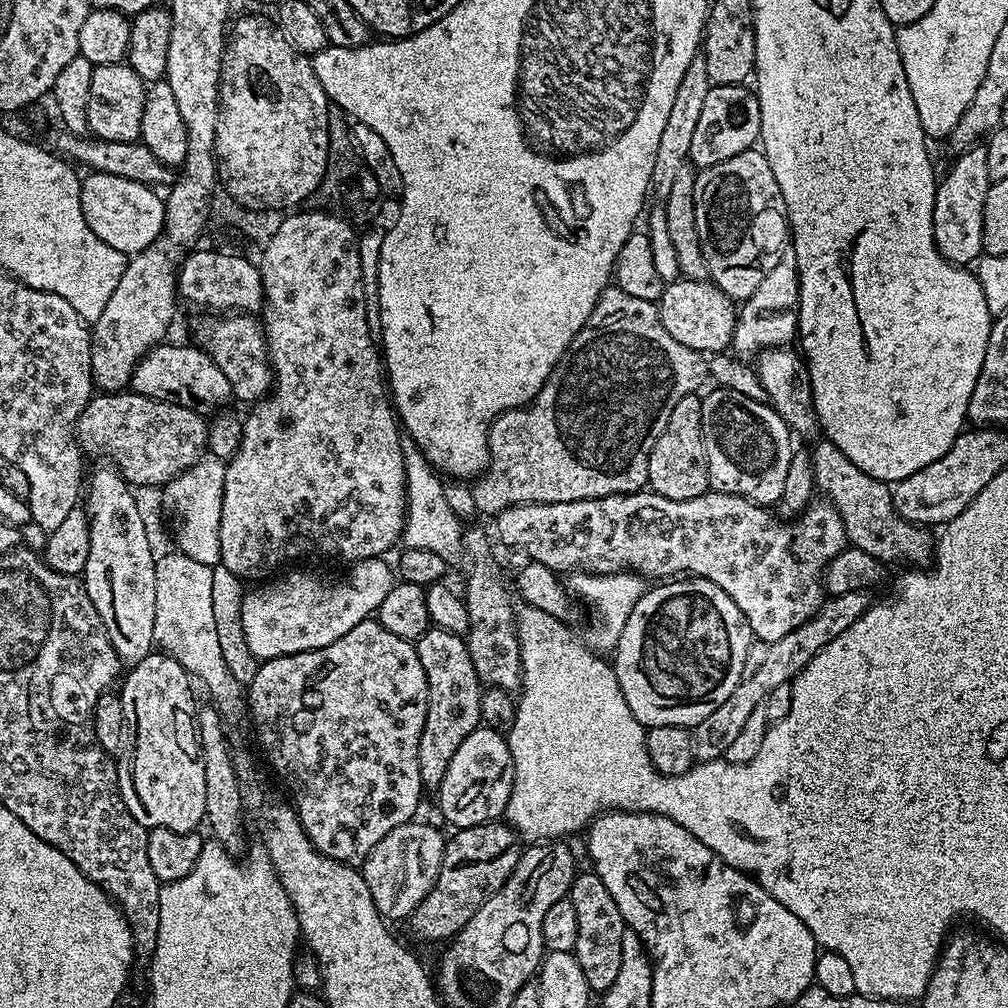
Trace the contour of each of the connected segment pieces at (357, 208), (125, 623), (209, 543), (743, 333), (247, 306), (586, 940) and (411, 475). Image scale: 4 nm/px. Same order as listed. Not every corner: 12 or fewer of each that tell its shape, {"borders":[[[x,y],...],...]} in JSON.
{"borders":[[[329,103],[328,165],[307,207],[368,226],[380,187]],[[111,466],[86,480],[82,583],[125,665],[153,651],[155,564]],[[205,454],[163,489],[178,551],[220,564],[225,461]],[[792,247],[737,311],[731,349],[754,358],[799,329]],[[195,249],[179,297],[212,312],[263,309],[259,265]],[[595,870],[574,878],[576,957],[593,993],[614,986],[626,929]],[[401,439],[408,511],[404,548],[452,562],[462,521],[445,481],[410,439]]]}

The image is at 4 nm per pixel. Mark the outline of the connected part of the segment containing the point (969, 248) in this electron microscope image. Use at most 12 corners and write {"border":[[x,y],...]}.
{"border":[[986,147],[939,177],[934,242],[951,264],[980,259]]}

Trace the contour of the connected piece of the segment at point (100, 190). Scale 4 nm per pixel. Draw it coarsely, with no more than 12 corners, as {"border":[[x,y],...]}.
{"border":[[89,171],[86,226],[123,256],[164,229],[155,187]]}

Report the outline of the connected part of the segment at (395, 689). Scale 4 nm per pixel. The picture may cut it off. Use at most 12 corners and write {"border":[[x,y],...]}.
{"border":[[379,619],[265,660],[246,712],[316,849],[420,804],[428,687]]}

